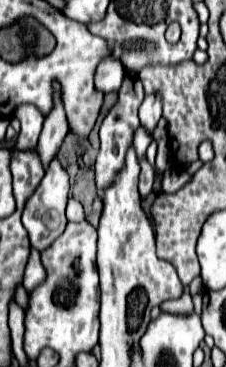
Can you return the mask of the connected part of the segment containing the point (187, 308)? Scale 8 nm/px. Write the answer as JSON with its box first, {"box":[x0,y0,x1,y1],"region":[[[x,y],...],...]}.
{"box":[161,293,193,313],"region":[[[183,293],[179,299],[167,299],[161,303],[161,311],[167,313],[191,313],[193,305],[191,305],[191,295]]]}

